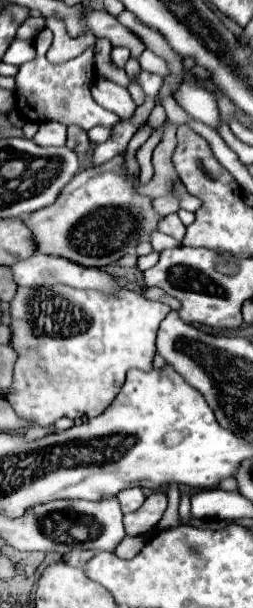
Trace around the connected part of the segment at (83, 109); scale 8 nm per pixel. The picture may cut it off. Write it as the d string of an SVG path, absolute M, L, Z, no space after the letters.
M44 29L34 39L36 59L28 61L20 67L16 75L16 99L18 99L18 111L34 123L42 121L60 121L64 125L78 125L84 131L88 131L94 125L106 125L112 127L120 121L118 115L102 109L90 95L90 83L96 79L94 71L94 49L86 49L76 59L70 59L62 65L54 65L46 59L46 51L50 49L52 33L44 33Z

